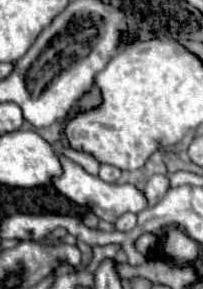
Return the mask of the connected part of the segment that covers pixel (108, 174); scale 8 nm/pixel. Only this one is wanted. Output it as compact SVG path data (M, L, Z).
M101 165L101 171L99 171L99 177L107 183L117 183L117 179L121 177L121 171L113 165Z

